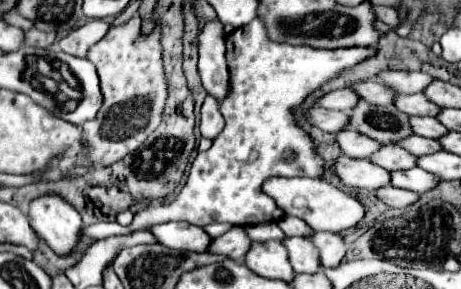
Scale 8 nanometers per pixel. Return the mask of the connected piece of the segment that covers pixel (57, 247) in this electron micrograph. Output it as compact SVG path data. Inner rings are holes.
M46 193L32 199L28 207L28 221L34 233L38 233L38 237L58 255L70 253L84 227L78 211L58 193Z

